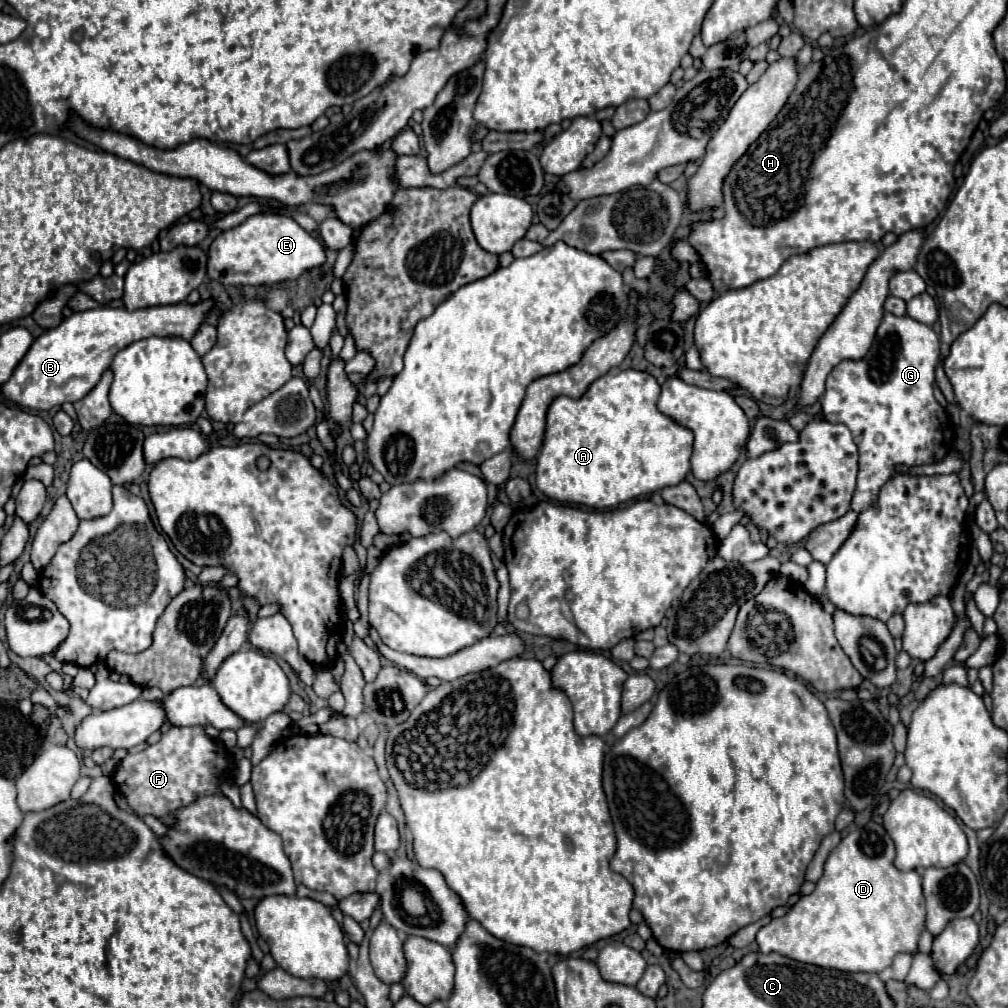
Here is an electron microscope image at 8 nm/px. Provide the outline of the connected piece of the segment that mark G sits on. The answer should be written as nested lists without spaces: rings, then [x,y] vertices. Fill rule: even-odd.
[[[884,313],[882,323],[878,325],[874,343],[864,359],[852,361],[844,359],[838,363],[826,379],[826,391],[822,395],[822,413],[826,421],[844,423],[854,437],[854,443],[860,451],[860,473],[858,485],[852,497],[852,509],[856,513],[866,511],[866,507],[874,505],[878,499],[878,491],[882,483],[888,483],[896,473],[898,465],[914,467],[926,465],[944,459],[952,449],[952,423],[944,411],[944,407],[934,399],[934,369],[940,361],[940,339],[932,331],[932,327],[914,321],[912,317],[896,317],[892,313]]]

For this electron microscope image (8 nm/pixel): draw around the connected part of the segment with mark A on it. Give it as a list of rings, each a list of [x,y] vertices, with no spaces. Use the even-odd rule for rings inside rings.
[[[626,369],[610,371],[598,377],[588,391],[578,397],[556,397],[546,415],[544,445],[536,463],[536,487],[550,499],[560,503],[588,505],[592,509],[608,509],[650,491],[660,491],[668,485],[678,485],[690,471],[694,435],[662,415],[656,407],[660,385],[646,371]]]

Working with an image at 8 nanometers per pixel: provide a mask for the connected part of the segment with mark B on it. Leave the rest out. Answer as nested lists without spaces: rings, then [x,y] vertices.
[[[210,297],[200,299],[194,305],[156,305],[138,311],[128,311],[124,307],[96,307],[88,311],[76,311],[58,327],[42,333],[32,343],[12,377],[2,385],[2,393],[18,405],[36,411],[48,411],[66,401],[76,403],[98,383],[118,351],[126,349],[134,341],[148,337],[182,337],[192,341],[194,331],[206,323],[206,317],[212,309],[216,309],[216,301]]]

